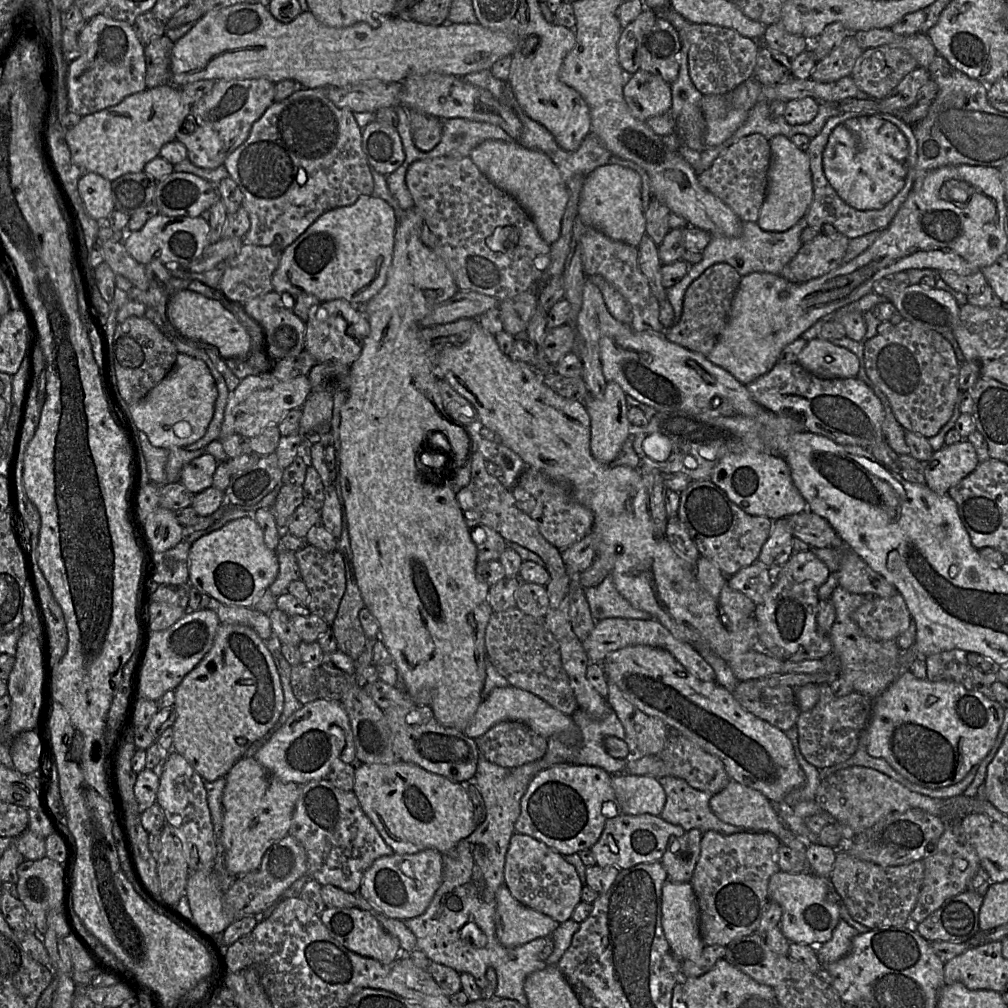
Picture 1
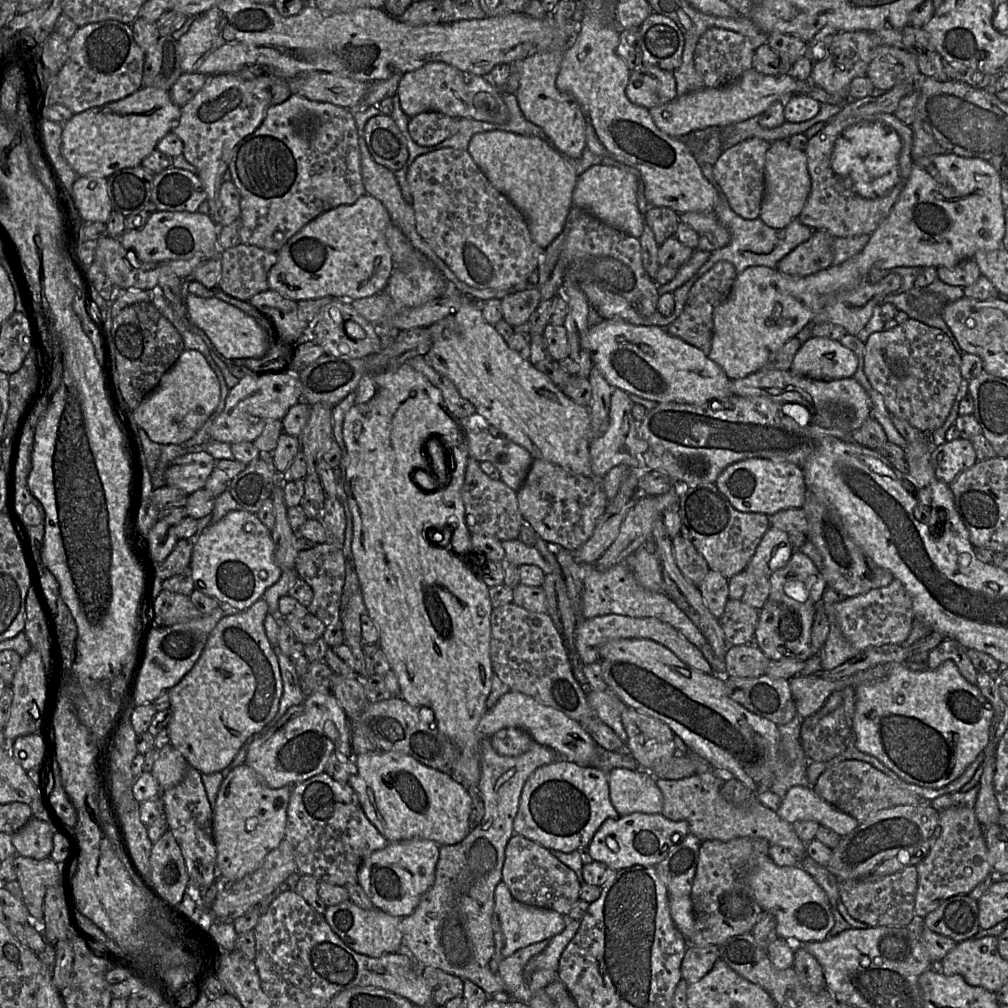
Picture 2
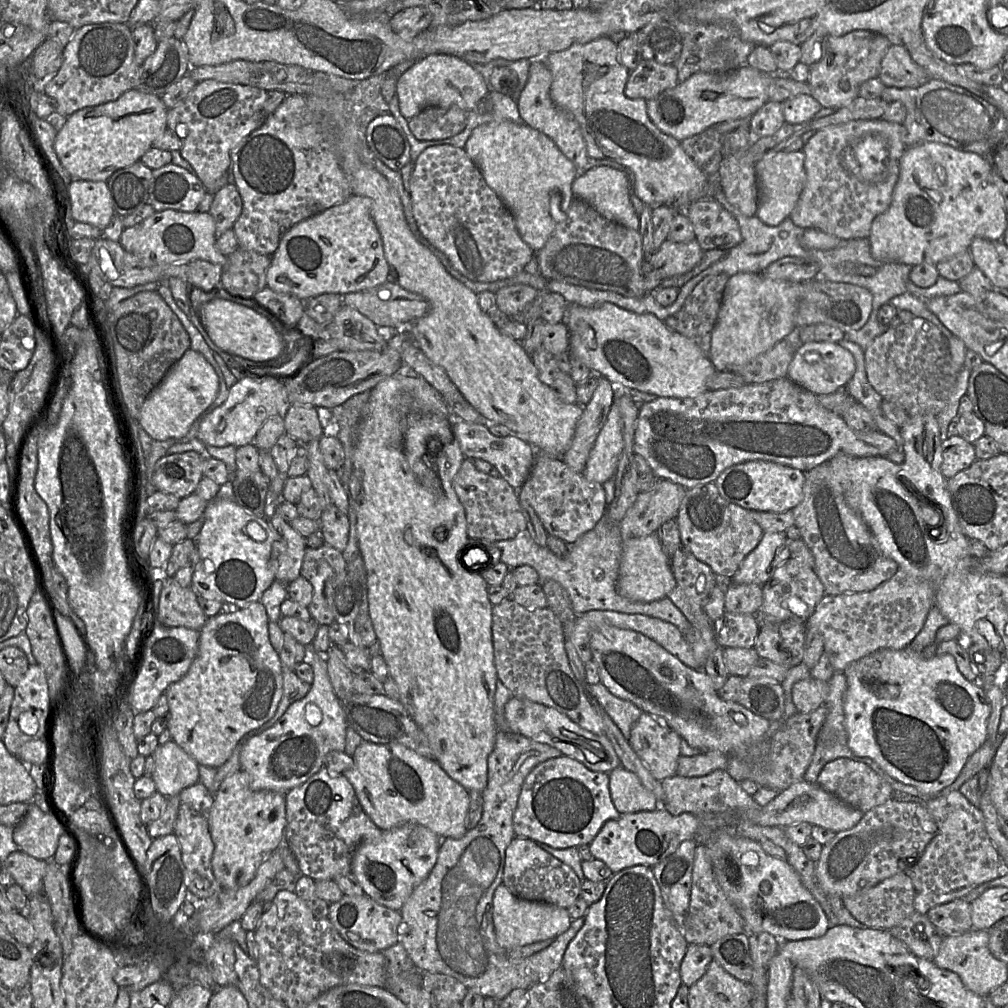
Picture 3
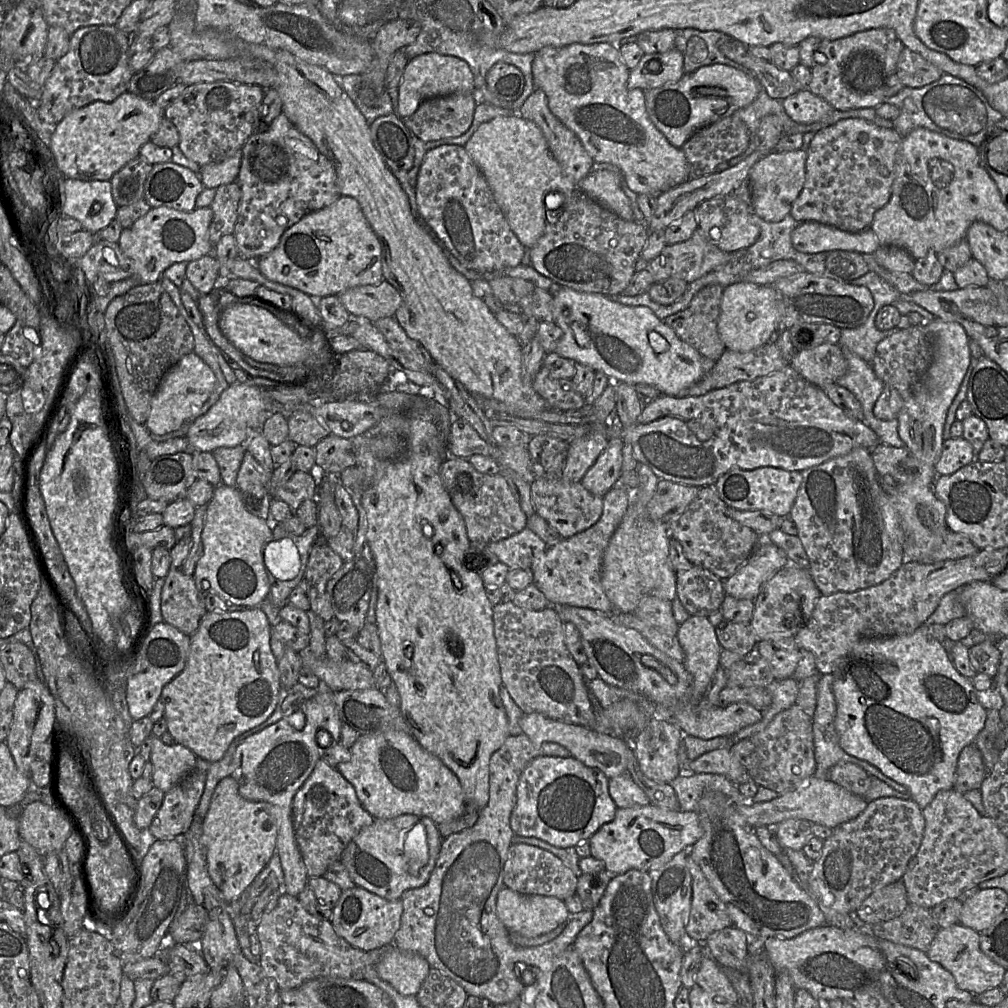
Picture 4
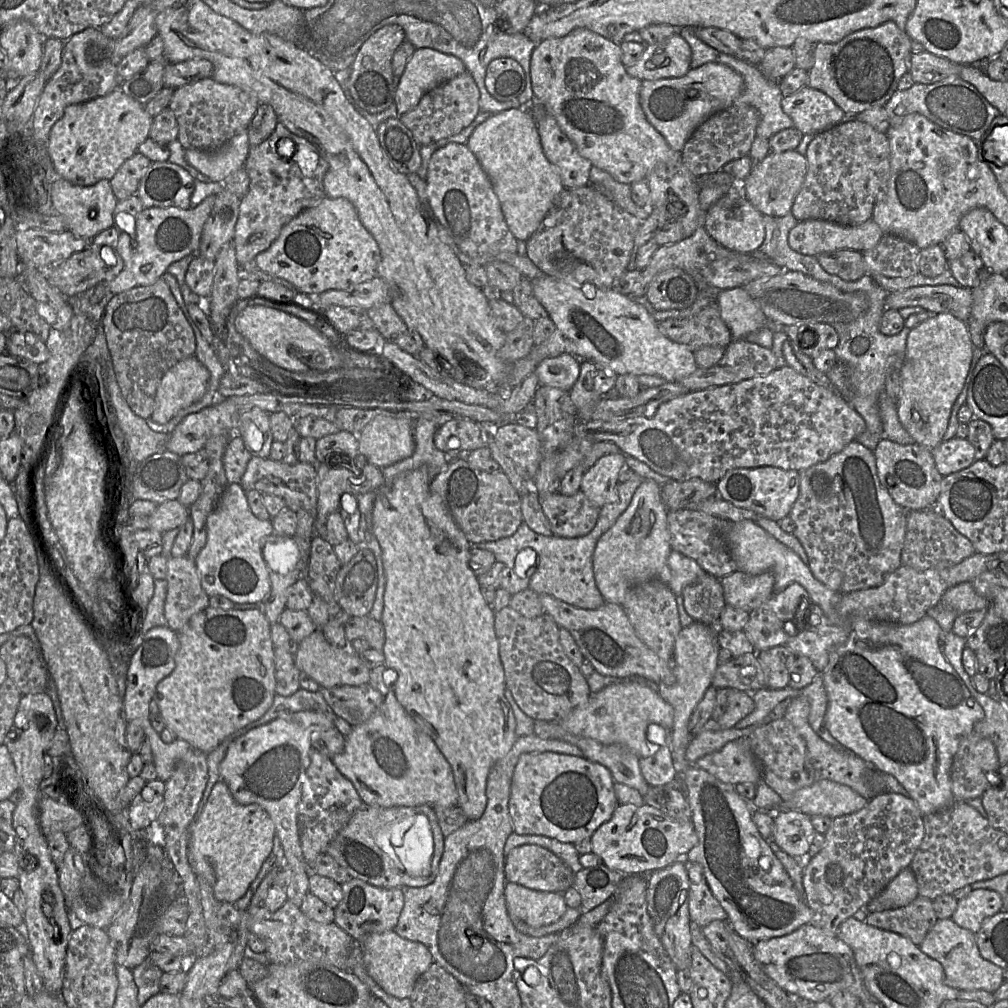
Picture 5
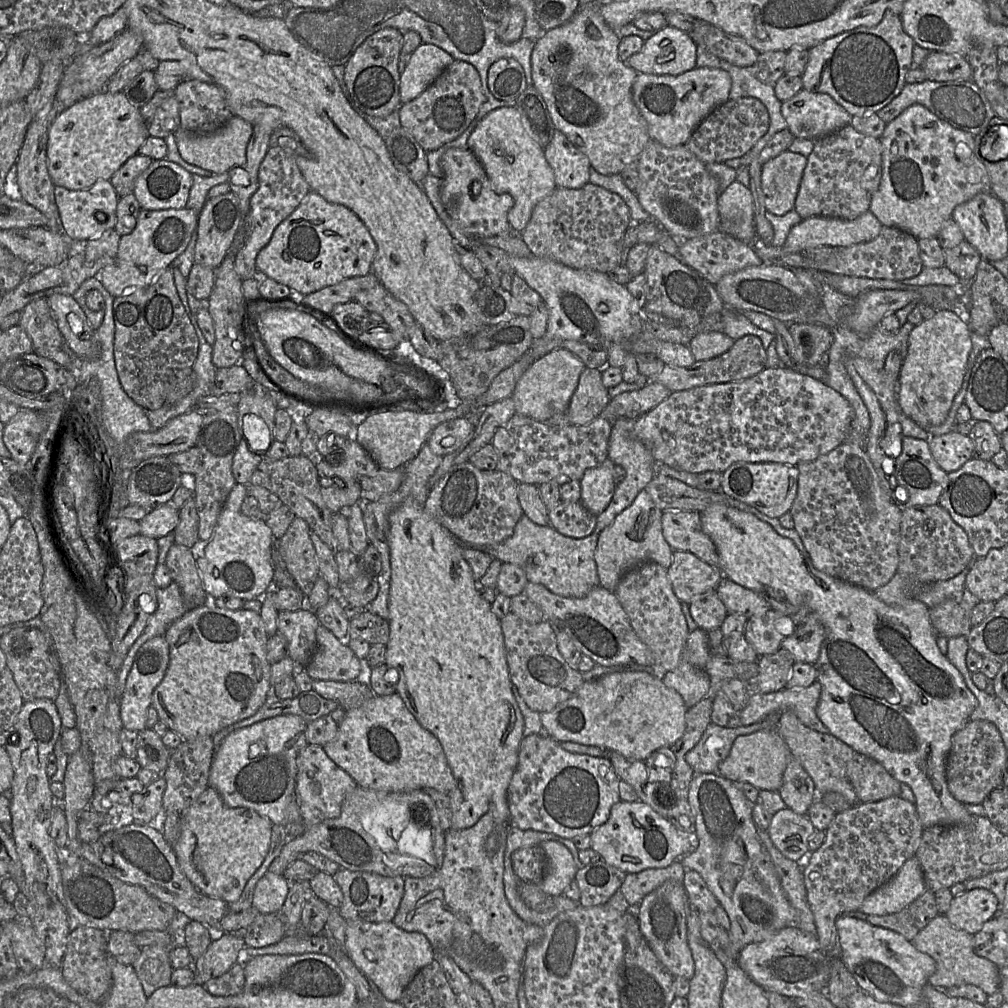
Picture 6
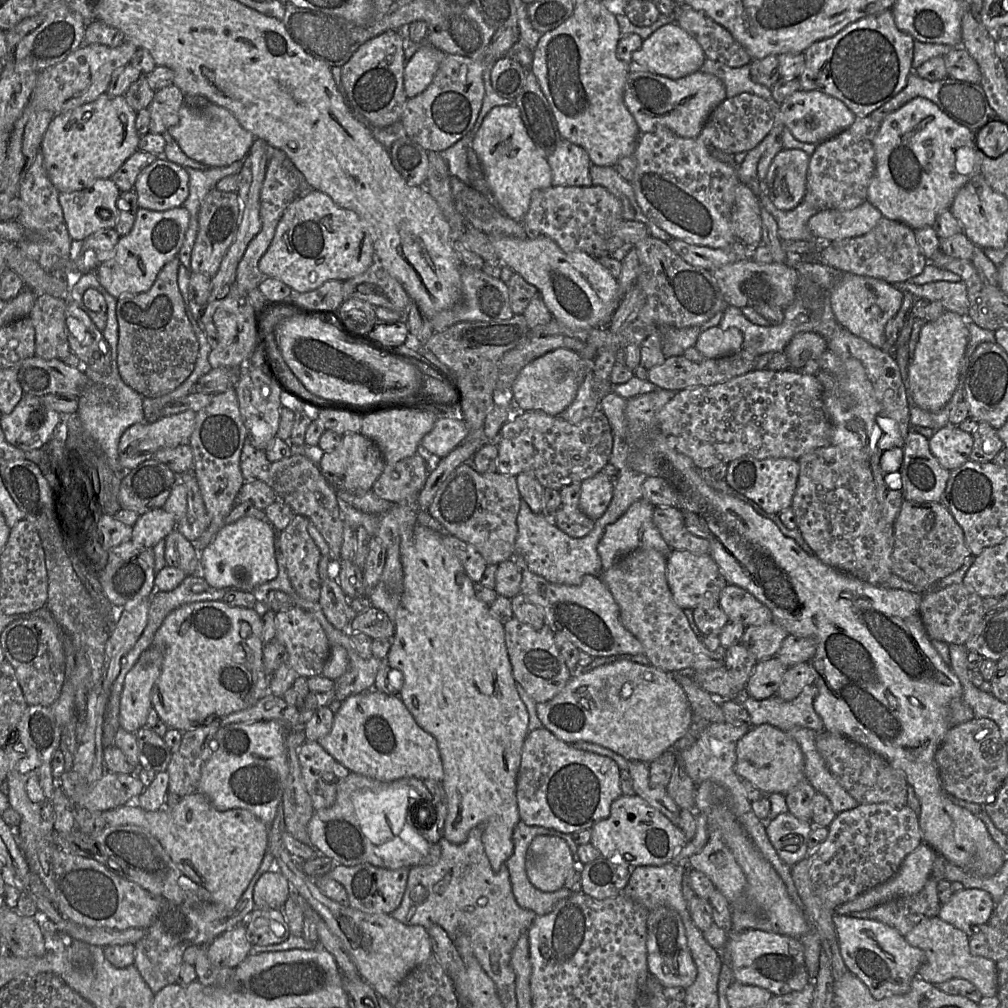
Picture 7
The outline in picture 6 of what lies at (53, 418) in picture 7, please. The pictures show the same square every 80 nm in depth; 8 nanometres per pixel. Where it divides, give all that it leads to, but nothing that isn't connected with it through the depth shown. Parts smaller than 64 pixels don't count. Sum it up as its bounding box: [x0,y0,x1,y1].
[3,408,46,464]

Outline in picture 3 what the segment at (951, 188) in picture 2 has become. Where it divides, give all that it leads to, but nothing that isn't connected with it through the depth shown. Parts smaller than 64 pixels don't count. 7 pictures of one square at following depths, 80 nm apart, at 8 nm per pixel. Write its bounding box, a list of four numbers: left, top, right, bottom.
[708,142,1007,372]

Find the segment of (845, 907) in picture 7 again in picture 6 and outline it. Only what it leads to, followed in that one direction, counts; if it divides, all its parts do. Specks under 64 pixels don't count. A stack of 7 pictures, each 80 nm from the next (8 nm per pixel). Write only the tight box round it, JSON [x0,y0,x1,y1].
[858,855,925,915]

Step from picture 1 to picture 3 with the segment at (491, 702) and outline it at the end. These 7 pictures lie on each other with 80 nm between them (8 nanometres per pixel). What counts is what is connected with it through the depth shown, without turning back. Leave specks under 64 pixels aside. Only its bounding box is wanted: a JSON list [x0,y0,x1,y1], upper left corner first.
[505,696,621,773]

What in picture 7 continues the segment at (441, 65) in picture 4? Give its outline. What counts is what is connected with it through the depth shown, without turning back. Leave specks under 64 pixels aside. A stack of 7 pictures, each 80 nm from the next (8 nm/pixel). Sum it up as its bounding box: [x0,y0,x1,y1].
[403,43,445,98]

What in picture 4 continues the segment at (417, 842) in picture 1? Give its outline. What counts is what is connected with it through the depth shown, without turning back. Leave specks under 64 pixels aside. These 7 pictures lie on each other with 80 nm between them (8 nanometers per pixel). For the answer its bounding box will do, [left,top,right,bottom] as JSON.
[336,730,466,825]

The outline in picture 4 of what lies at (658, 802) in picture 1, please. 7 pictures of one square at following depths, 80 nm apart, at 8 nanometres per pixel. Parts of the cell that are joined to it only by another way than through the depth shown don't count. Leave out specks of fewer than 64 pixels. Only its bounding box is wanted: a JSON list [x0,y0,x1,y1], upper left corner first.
[608,772,650,808]

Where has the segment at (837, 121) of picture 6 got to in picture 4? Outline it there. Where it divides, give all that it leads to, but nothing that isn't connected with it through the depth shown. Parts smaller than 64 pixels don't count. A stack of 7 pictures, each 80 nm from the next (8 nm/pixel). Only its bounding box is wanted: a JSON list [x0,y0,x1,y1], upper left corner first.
[782,89,834,124]

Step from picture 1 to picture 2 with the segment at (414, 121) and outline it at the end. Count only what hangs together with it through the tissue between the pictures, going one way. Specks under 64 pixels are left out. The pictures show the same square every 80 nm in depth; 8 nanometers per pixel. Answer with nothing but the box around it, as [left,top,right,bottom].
[408,111,458,146]

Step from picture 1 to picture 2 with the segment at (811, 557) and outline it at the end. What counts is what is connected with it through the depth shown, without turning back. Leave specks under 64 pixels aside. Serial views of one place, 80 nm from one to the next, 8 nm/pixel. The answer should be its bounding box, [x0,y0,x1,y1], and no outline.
[768,550,827,606]

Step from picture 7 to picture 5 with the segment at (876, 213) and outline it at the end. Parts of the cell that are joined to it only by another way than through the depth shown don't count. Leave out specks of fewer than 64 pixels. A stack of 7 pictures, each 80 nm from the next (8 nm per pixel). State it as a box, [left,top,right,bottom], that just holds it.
[788,218,883,257]

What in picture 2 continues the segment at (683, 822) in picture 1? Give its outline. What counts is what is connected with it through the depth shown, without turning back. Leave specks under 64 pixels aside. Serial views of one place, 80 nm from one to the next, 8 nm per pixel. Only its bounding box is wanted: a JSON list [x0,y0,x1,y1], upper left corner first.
[656,770,807,866]

